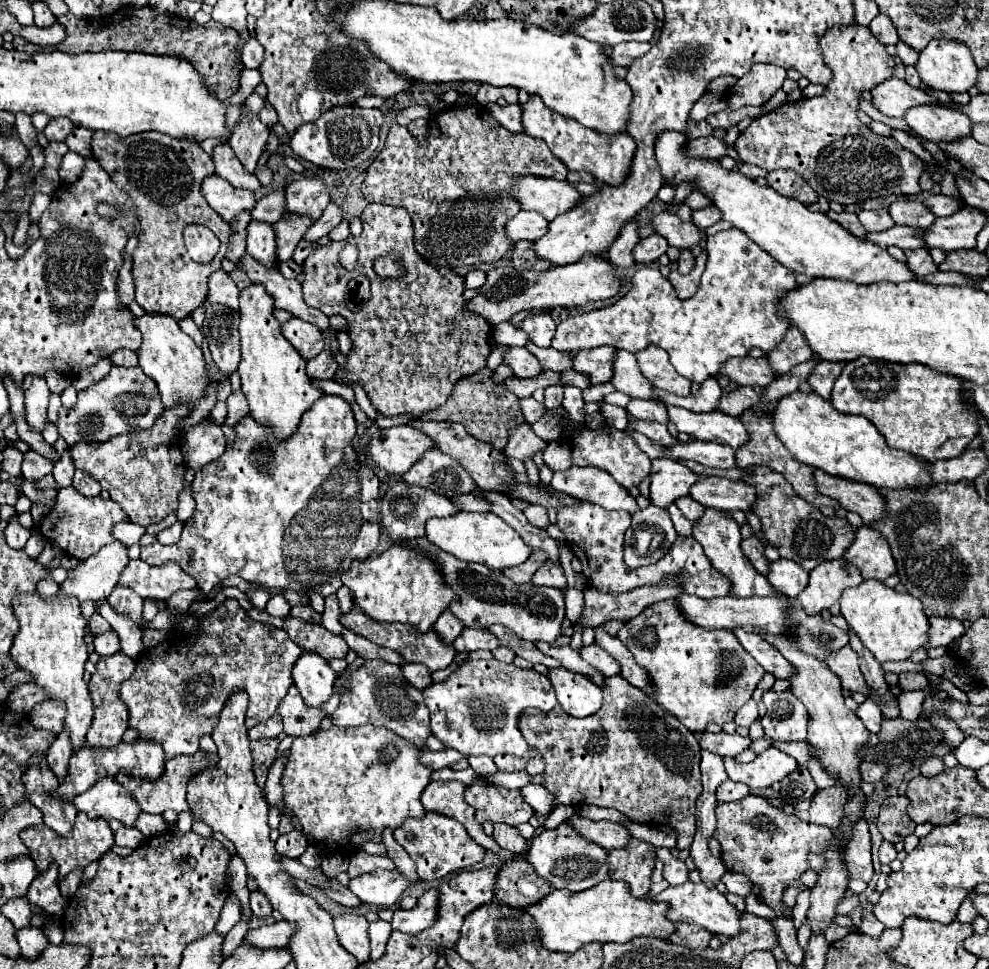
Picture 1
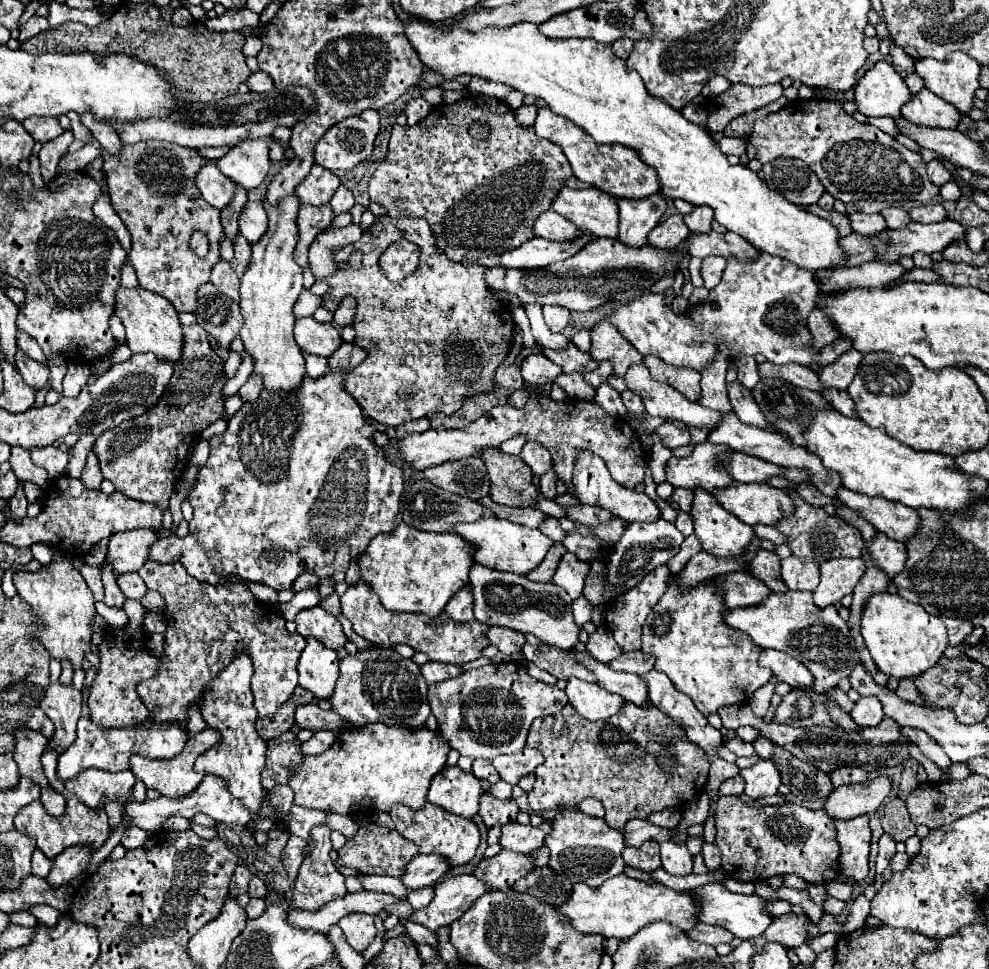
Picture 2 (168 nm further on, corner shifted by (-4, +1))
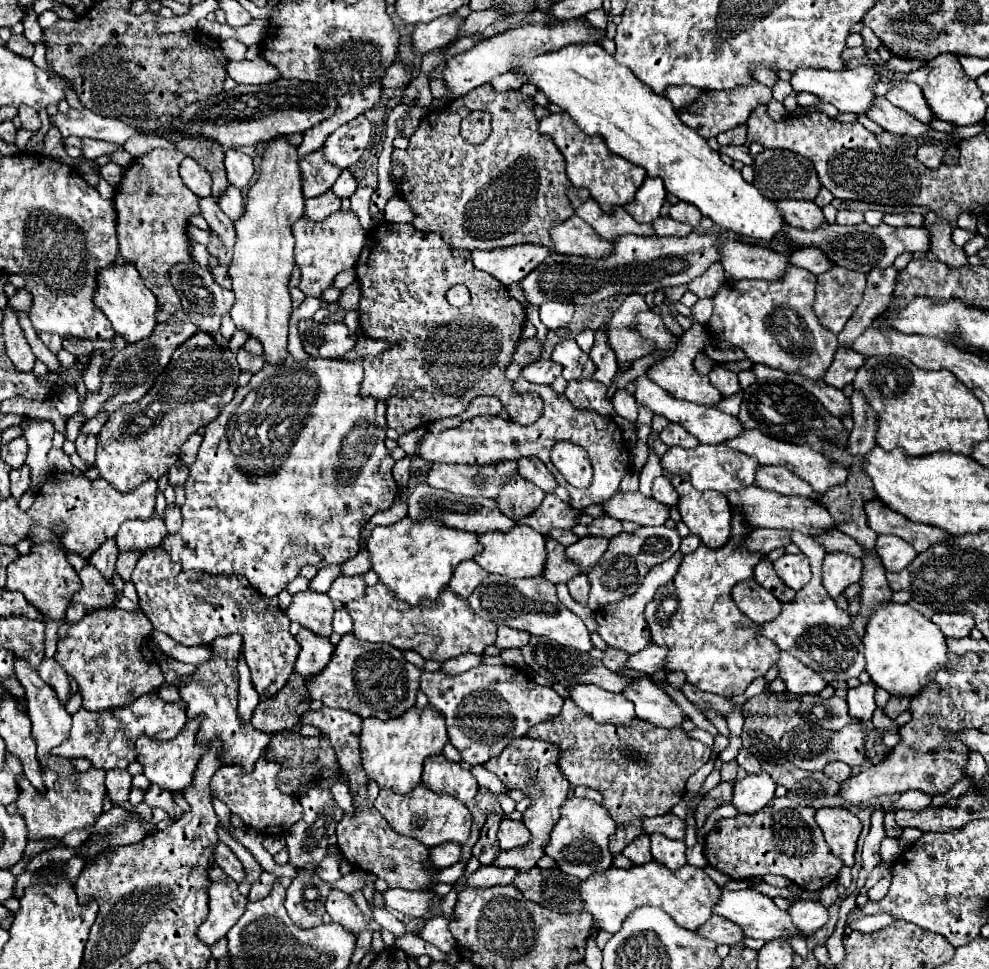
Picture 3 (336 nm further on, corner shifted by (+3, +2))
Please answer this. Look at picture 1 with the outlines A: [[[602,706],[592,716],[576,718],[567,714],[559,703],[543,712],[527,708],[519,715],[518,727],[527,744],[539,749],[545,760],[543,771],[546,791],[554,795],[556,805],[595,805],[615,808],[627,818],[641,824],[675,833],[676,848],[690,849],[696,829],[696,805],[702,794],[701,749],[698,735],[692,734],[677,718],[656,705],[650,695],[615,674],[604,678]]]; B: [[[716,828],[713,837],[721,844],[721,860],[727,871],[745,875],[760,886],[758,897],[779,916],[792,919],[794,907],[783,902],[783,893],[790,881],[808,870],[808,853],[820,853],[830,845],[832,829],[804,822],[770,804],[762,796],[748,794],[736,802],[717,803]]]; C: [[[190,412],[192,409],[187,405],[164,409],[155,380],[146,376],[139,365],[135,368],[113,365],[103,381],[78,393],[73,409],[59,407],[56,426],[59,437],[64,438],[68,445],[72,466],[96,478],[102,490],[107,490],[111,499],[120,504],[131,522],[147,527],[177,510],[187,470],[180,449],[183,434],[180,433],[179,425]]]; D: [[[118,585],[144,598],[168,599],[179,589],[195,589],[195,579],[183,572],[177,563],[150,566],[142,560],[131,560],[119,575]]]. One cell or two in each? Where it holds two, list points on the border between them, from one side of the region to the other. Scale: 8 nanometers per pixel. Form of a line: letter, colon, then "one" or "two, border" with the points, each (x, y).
A: one
B: one
C: two, border (164, 409), (148, 429), (121, 433), (105, 441), (78, 441), (68, 447)
D: one

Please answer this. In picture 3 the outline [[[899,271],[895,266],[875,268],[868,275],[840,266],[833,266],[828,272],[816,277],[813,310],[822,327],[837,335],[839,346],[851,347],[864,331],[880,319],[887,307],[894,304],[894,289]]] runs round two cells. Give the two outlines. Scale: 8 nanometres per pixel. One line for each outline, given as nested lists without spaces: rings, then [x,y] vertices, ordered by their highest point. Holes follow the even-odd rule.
[[[840,266],[816,277],[813,310],[822,327],[840,334],[862,301],[867,275]]]
[[[895,266],[875,268],[867,275],[865,292],[854,314],[846,321],[844,329],[837,334],[839,346],[851,347],[864,331],[880,319],[887,307],[894,304],[894,289],[899,271]]]

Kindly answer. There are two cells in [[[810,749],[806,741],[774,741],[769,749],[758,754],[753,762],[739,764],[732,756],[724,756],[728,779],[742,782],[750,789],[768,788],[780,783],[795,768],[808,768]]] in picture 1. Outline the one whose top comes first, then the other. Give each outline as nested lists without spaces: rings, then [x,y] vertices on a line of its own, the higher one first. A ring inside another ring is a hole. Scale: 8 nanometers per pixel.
[[[774,741],[772,746],[779,747],[779,750],[783,750],[786,754],[793,756],[797,760],[798,766],[801,768],[808,768],[810,756],[810,749],[806,741],[792,741],[792,742],[781,742]]]
[[[772,745],[748,764],[739,764],[732,756],[724,756],[723,762],[728,779],[742,782],[750,789],[766,789],[775,783],[779,784],[798,768],[797,760],[793,756]]]

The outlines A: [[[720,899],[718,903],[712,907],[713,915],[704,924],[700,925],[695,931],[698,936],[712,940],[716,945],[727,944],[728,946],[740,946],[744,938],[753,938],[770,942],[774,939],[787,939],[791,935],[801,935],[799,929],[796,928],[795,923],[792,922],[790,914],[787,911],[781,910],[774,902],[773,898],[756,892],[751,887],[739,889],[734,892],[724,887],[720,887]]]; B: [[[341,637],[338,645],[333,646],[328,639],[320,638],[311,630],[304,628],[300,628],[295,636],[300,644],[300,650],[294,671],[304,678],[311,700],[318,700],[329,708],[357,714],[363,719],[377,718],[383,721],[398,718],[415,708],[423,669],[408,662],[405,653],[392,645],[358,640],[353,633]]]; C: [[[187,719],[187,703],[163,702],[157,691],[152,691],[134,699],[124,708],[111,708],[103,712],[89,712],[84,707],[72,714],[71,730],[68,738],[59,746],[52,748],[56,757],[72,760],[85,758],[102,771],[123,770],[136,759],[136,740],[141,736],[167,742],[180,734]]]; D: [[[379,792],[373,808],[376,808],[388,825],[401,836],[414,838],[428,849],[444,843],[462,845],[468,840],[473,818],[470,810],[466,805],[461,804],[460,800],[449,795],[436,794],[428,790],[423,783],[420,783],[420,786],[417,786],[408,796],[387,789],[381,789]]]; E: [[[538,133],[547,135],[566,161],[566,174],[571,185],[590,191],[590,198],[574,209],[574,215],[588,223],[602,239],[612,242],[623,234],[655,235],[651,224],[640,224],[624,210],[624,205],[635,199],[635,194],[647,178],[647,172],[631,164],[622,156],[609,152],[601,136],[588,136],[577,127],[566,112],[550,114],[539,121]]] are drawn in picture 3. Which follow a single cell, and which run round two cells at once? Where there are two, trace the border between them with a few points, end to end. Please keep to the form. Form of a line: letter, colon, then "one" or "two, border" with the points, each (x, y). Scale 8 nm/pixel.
A: two, border (713, 915), (721, 915), (730, 919), (745, 937)
B: two, border (335, 646), (325, 668), (304, 680)
C: one
D: one
E: two, border (590, 197), (608, 212), (615, 206), (622, 207)

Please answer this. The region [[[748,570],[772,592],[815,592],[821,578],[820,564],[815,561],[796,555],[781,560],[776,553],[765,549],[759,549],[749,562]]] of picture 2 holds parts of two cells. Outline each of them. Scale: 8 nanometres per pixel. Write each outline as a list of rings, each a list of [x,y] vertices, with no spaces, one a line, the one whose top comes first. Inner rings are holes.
[[[759,549],[749,562],[749,572],[765,583],[772,592],[786,592],[790,589],[781,577],[781,559],[777,554],[765,549]]]
[[[791,555],[781,561],[781,577],[790,590],[815,592],[821,578],[820,564]]]

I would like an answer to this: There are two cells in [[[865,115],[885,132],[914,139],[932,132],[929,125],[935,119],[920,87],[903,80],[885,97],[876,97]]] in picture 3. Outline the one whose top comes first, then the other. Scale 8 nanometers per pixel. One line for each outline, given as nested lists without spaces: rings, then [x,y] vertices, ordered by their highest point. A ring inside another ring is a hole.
[[[901,80],[886,93],[885,98],[923,124],[930,125],[930,122],[935,119],[924,93],[913,82]]]
[[[876,97],[865,115],[881,126],[885,132],[899,136],[911,136],[917,139],[933,131],[931,126],[909,116],[885,97]]]

